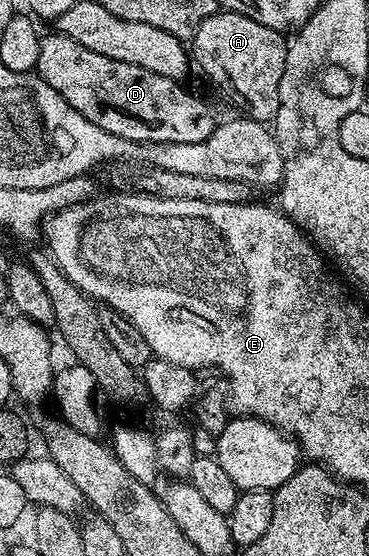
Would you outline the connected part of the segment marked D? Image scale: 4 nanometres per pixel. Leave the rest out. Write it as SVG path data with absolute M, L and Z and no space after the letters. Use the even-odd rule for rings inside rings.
M56 30L50 31L51 34L42 35L41 45L39 46L39 62L37 63L36 75L43 78L43 82L47 82L47 86L51 86L51 90L55 90L59 94L63 94L63 98L67 98L67 102L71 106L75 106L75 110L79 110L79 114L83 114L83 118L87 118L87 122L95 122L95 126L99 126L103 130L107 130L107 134L119 134L119 138L127 138L134 140L140 144L170 144L171 142L203 142L212 134L215 127L215 119L213 120L213 112L200 100L197 96L192 96L184 87L184 83L172 80L171 78L163 78L163 74L155 74L151 70L143 70L143 66L131 66L131 62L115 62L115 58L103 58L103 54L95 54L95 50L87 50L87 46L79 46L79 42L75 42L72 38L67 38L62 32Z

